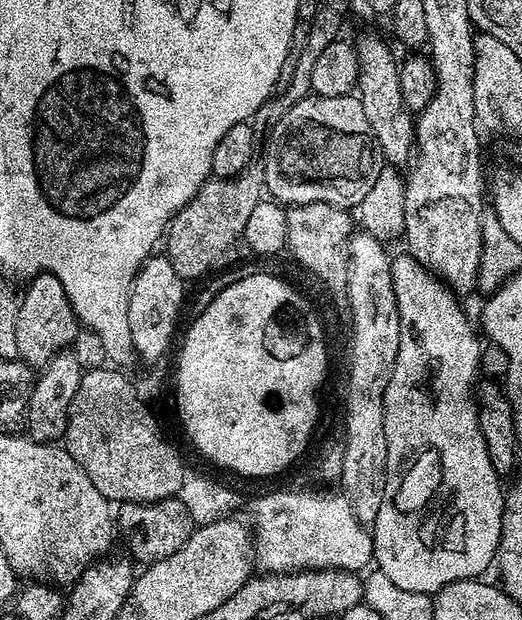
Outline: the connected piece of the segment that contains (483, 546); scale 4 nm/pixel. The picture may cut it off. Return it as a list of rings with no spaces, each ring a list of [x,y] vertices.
[[[403,253],[404,255],[396,255],[392,260],[392,280],[394,281],[394,297],[398,301],[398,321],[400,322],[400,336],[398,337],[398,357],[394,361],[394,369],[390,381],[386,385],[386,393],[384,394],[384,420],[386,421],[386,489],[382,493],[382,509],[378,509],[378,517],[370,525],[372,533],[372,558],[375,566],[382,573],[386,573],[386,577],[390,577],[390,581],[394,581],[394,585],[399,585],[401,589],[410,589],[410,593],[422,593],[423,595],[435,596],[436,592],[443,589],[446,585],[450,585],[454,581],[462,581],[463,579],[478,579],[485,573],[484,570],[488,566],[493,566],[494,560],[497,558],[500,549],[500,534],[504,528],[504,509],[506,506],[506,487],[502,482],[502,477],[494,469],[494,465],[490,461],[490,457],[486,453],[486,439],[482,437],[482,429],[478,421],[478,413],[476,408],[478,406],[477,400],[474,398],[474,388],[478,383],[478,376],[480,375],[480,353],[482,350],[482,343],[476,340],[476,331],[472,328],[472,323],[468,320],[466,312],[460,308],[457,292],[453,291],[443,279],[437,277],[433,272],[429,271],[419,259],[413,259],[411,254]]]

